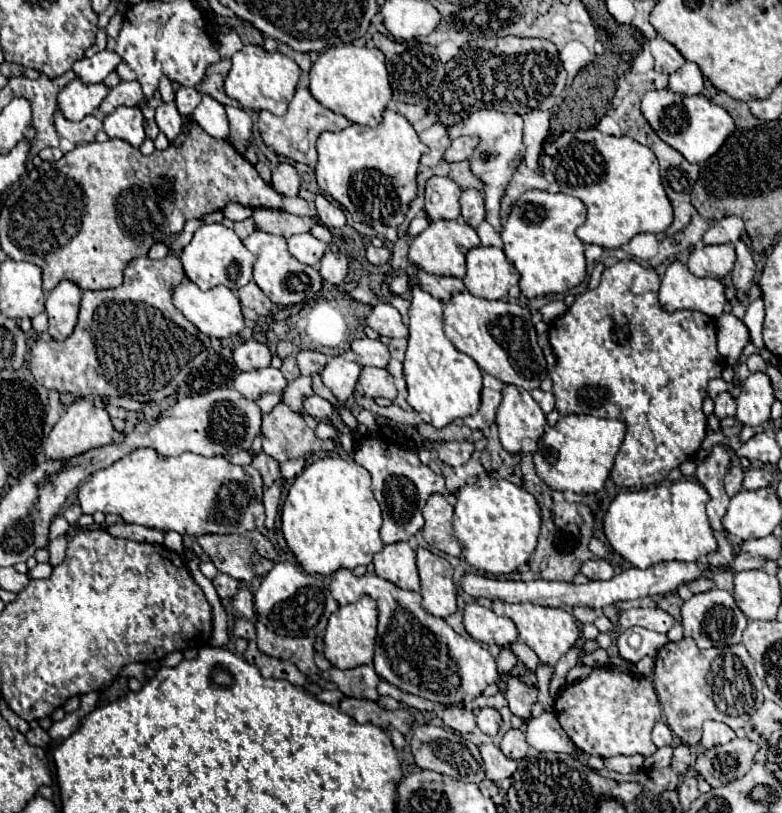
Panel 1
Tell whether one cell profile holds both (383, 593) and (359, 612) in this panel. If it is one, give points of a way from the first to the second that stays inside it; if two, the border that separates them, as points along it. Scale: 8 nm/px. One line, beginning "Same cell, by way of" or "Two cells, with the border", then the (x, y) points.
Two cells, with the border (339, 606), (357, 603), (364, 595), (369, 595), (377, 601), (378, 624), (377, 637), (375, 640), (373, 666)

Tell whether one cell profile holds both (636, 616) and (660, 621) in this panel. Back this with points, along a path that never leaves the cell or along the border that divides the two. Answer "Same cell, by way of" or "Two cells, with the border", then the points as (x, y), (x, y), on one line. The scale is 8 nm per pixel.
Same cell, by way of (649, 614)

